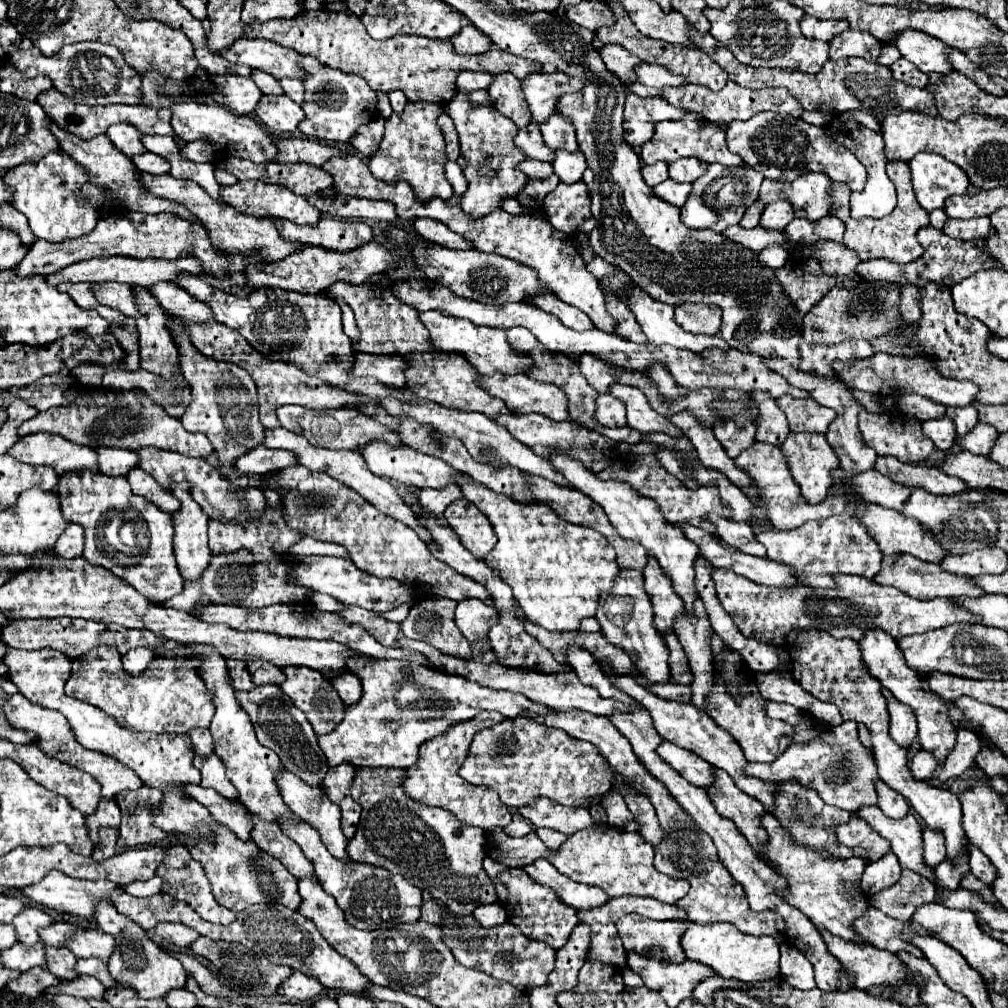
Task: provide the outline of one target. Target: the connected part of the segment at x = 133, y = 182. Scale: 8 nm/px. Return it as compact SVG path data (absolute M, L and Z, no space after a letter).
M54 122L50 124L50 128L52 128L52 134L58 138L58 144L60 144L62 152L70 154L70 156L84 168L84 172L86 172L86 176L88 176L88 182L100 184L100 186L108 186L110 190L114 190L116 198L118 198L124 206L128 206L128 210L134 210L134 212L148 212L148 214L172 212L172 214L176 214L176 216L180 216L180 218L184 218L184 220L188 220L188 222L200 222L200 220L192 218L192 214L188 214L188 210L184 210L184 206L180 206L178 202L168 202L168 200L164 200L164 198L156 198L154 194L148 194L148 192L144 190L142 182L140 182L142 172L138 172L136 166L132 164L132 160L130 160L128 156L120 154L104 134L102 134L102 136L96 136L96 138L92 138L92 140L80 140L80 138L76 138L76 136L72 136L70 132L58 128Z

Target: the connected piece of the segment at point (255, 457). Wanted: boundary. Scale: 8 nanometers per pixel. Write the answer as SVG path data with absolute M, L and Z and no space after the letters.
M256 446L248 450L248 454L236 458L234 468L240 474L266 474L274 470L284 470L286 466L296 466L296 458L288 454L288 450L270 450L264 446Z

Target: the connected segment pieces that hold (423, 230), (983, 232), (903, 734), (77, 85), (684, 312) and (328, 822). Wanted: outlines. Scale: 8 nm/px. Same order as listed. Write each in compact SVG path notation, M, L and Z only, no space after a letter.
M416 218L414 230L420 238L434 242L434 244L440 244L440 246L446 246L446 248L460 248L460 250L472 248L472 244L468 240L464 240L462 236L452 232L448 226L444 226L442 222L436 222L432 218Z
M986 216L972 218L972 220L946 220L942 230L944 230L944 234L958 238L958 240L988 238L992 234L992 226Z
M882 690L882 694L886 696L890 712L890 736L898 746L908 750L916 740L916 716L908 706L896 702L890 690Z
M80 42L64 46L56 56L44 56L40 50L16 50L14 62L24 76L36 78L40 74L48 76L56 90L64 90L74 102L84 102L88 106L108 106L108 104L140 104L140 76L132 70L120 50L100 42Z
M680 304L676 306L676 322L690 334L718 336L722 326L720 306Z
M280 768L280 770L276 772L276 786L278 786L280 794L282 794L282 800L290 806L290 810L292 810L298 818L310 822L310 824L320 832L320 836L322 836L324 844L328 846L328 850L330 850L336 858L348 860L348 854L346 854L348 838L346 838L346 836L342 834L342 830L340 830L340 808L338 808L334 802L330 802L330 800L326 798L324 788L322 788L322 786L308 786L306 782L300 782L300 778L296 778L294 774L290 774L290 772L284 770L284 768Z

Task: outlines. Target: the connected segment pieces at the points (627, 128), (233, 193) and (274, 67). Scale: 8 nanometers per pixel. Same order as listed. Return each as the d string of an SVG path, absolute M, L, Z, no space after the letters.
M626 90L626 108L624 108L624 140L634 148L642 148L644 142L652 140L656 122L662 120L680 120L684 114L690 114L684 108L664 102L664 98L640 98Z
M240 180L234 186L222 186L220 194L222 194L226 204L230 204L232 208L240 210L242 214L250 214L254 218L266 218L268 216L268 218L280 218L280 220L290 220L294 224L310 224L310 226L314 226L322 218L322 212L316 210L306 198L292 194L284 186L264 184L260 180Z
M240 38L222 54L232 64L244 64L254 70L262 70L272 74L274 78L306 78L308 72L298 64L300 54L296 50L288 50L268 40L246 40Z

